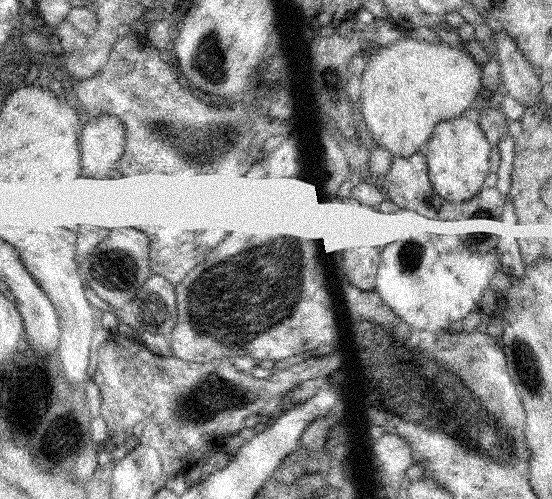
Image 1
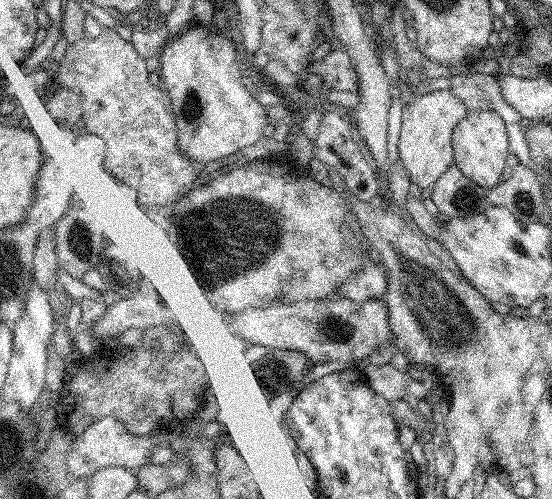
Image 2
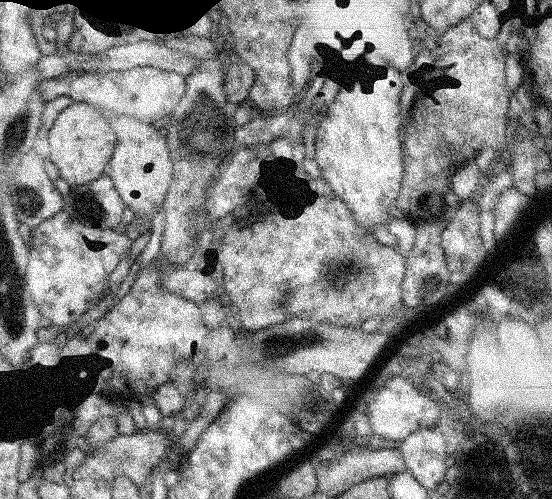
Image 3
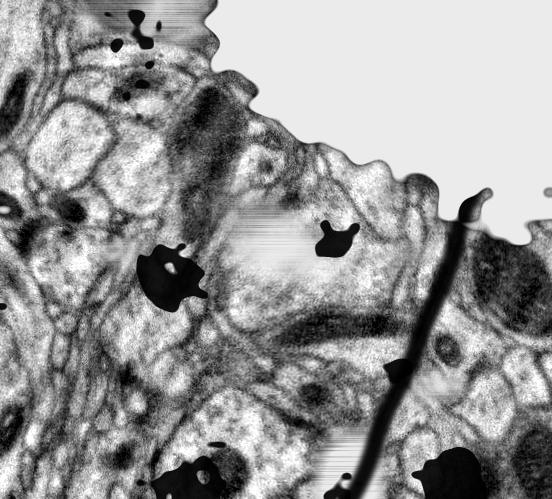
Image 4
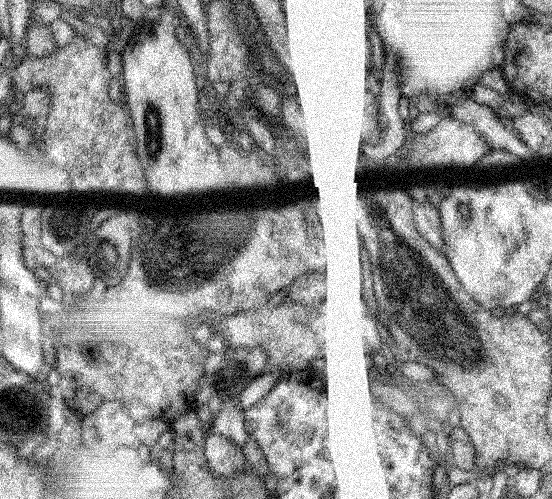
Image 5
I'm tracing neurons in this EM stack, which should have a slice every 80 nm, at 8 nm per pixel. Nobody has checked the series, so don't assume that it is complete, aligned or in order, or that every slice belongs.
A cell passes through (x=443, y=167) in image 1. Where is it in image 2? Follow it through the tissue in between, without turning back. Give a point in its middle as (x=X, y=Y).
(x=480, y=147)

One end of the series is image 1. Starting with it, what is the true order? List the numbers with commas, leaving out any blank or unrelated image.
1, 5, 2, 3, 4

